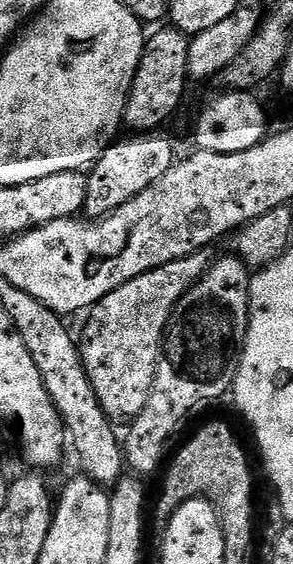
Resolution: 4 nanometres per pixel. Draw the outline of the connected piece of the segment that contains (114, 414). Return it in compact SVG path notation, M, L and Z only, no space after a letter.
M204 249L145 272L113 290L90 309L77 346L86 376L111 422L133 421L148 403L168 319L181 296L211 266L210 253Z

